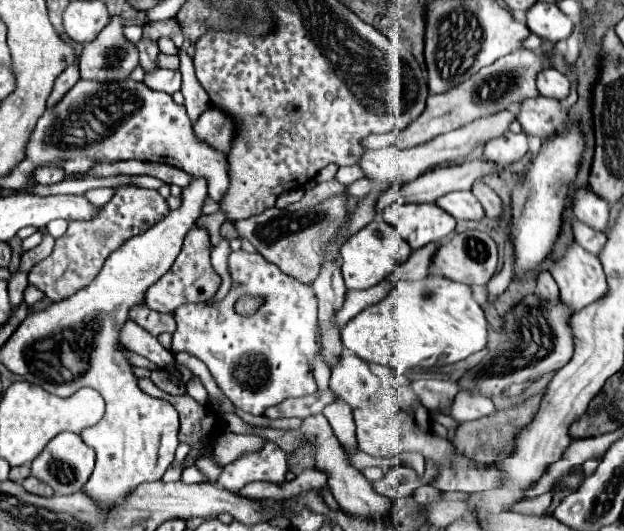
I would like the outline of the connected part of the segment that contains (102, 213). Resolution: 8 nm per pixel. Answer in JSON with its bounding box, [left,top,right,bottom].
[28,185,170,301]

